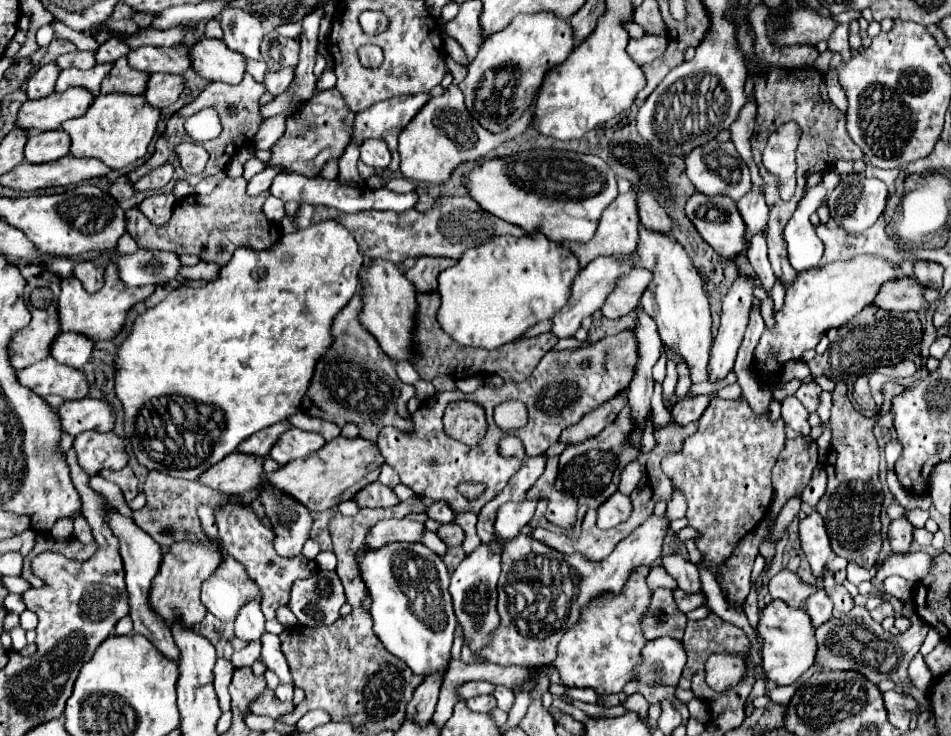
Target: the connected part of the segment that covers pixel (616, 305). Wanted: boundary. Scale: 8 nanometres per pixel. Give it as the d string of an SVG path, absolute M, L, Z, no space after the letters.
M636 268L632 270L628 276L624 276L614 292L608 296L606 304L602 306L602 316L604 318L620 318L624 314L628 314L630 310L634 310L640 302L640 296L644 294L644 288L648 288L646 284L650 284L652 280L652 272L644 270L644 268Z

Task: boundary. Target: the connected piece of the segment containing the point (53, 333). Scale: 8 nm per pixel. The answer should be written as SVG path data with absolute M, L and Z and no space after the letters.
M56 300L44 310L30 306L30 314L32 314L32 322L28 324L28 328L24 328L12 340L10 358L16 370L28 368L30 364L50 356L52 342L60 334L60 316L58 316Z

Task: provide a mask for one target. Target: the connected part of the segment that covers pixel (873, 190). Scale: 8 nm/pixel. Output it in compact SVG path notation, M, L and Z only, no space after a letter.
M844 174L842 182L828 196L828 210L830 218L846 232L864 232L884 212L886 202L888 202L888 190L884 182L876 178L866 178L864 174Z

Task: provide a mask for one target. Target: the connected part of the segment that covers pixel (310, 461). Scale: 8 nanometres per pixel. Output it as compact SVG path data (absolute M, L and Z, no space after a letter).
M338 436L326 442L324 448L306 456L304 460L292 460L286 466L280 466L276 472L264 476L264 482L270 482L276 490L290 494L298 502L302 502L310 512L324 512L340 502L352 500L360 488L378 480L382 466L386 464L384 456L380 456L380 448L376 442L364 440L362 436L344 438Z

